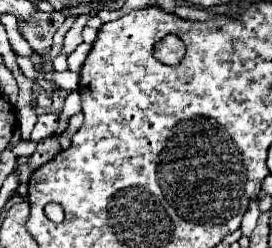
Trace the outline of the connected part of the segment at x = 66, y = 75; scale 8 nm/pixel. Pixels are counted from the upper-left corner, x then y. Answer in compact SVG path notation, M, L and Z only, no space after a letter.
M66 70L66 72L48 72L48 74L40 74L40 78L48 78L48 80L56 82L56 84L60 86L60 90L68 90L68 92L78 90L78 86L80 86L80 74L70 72L70 70Z

